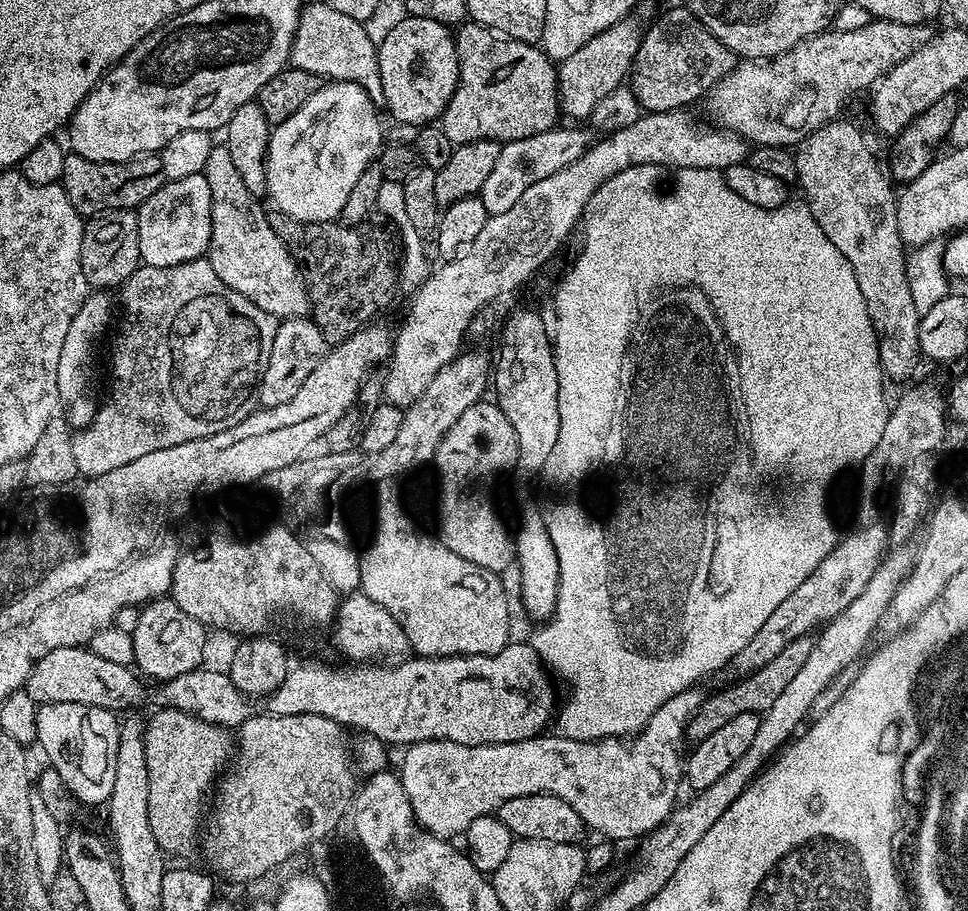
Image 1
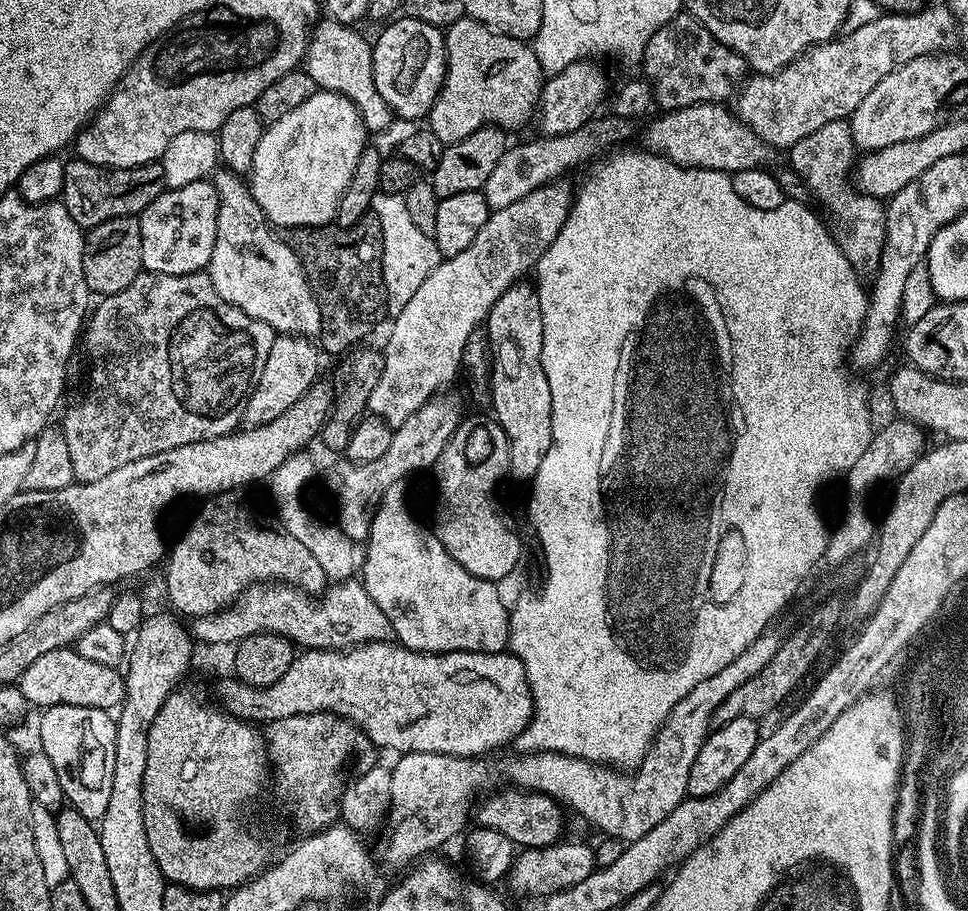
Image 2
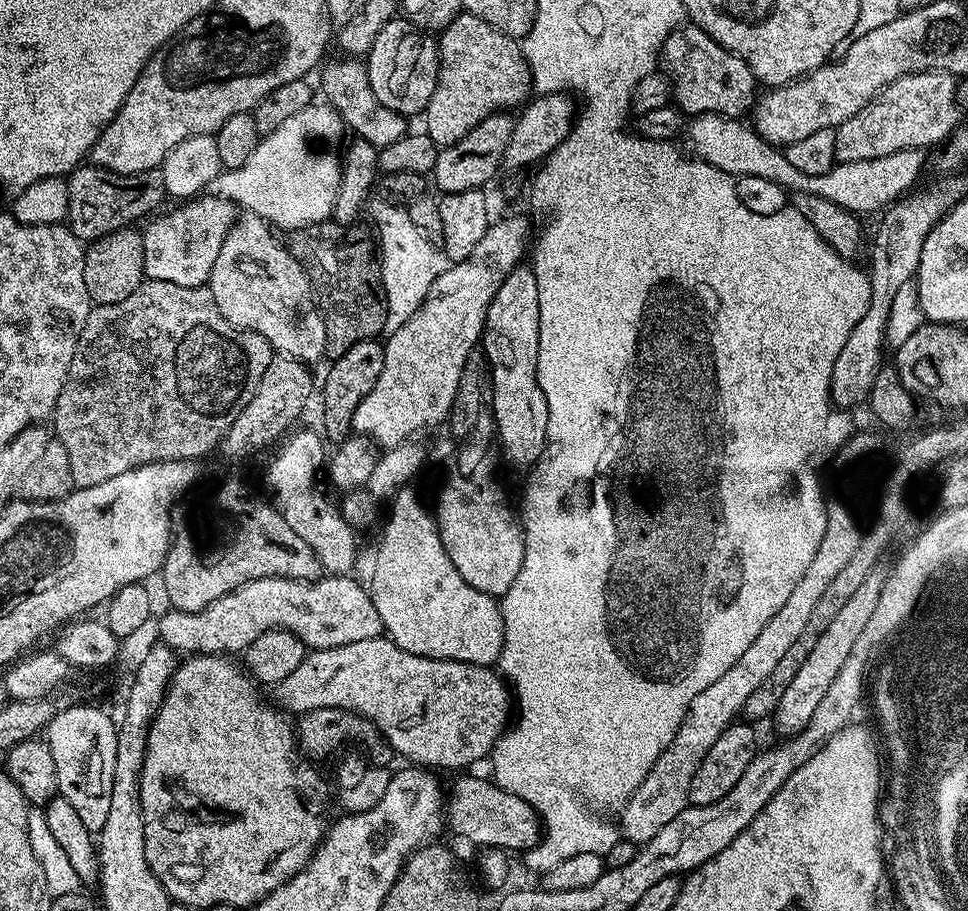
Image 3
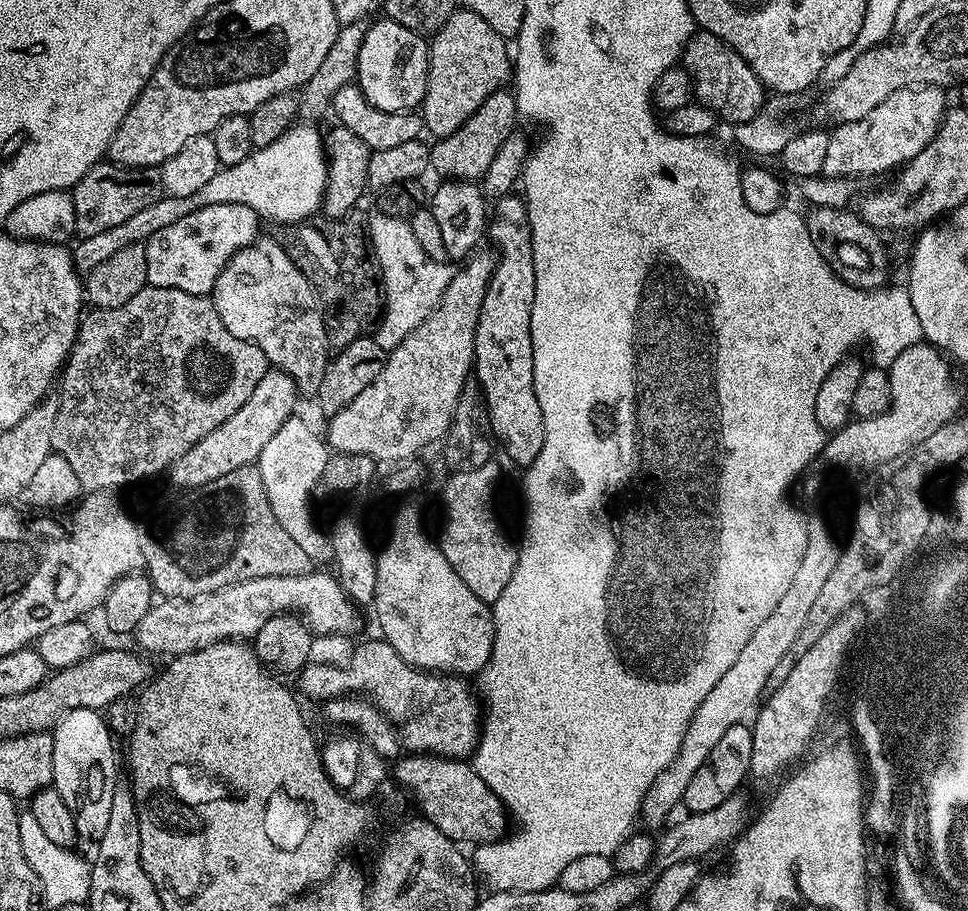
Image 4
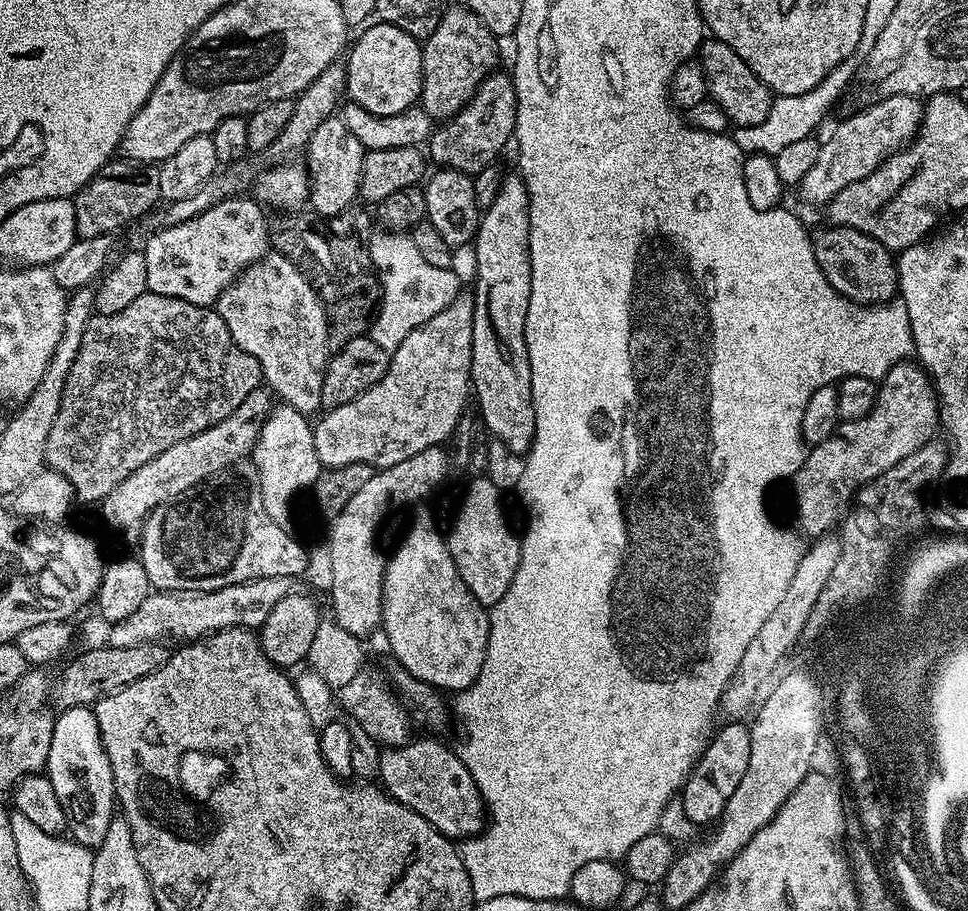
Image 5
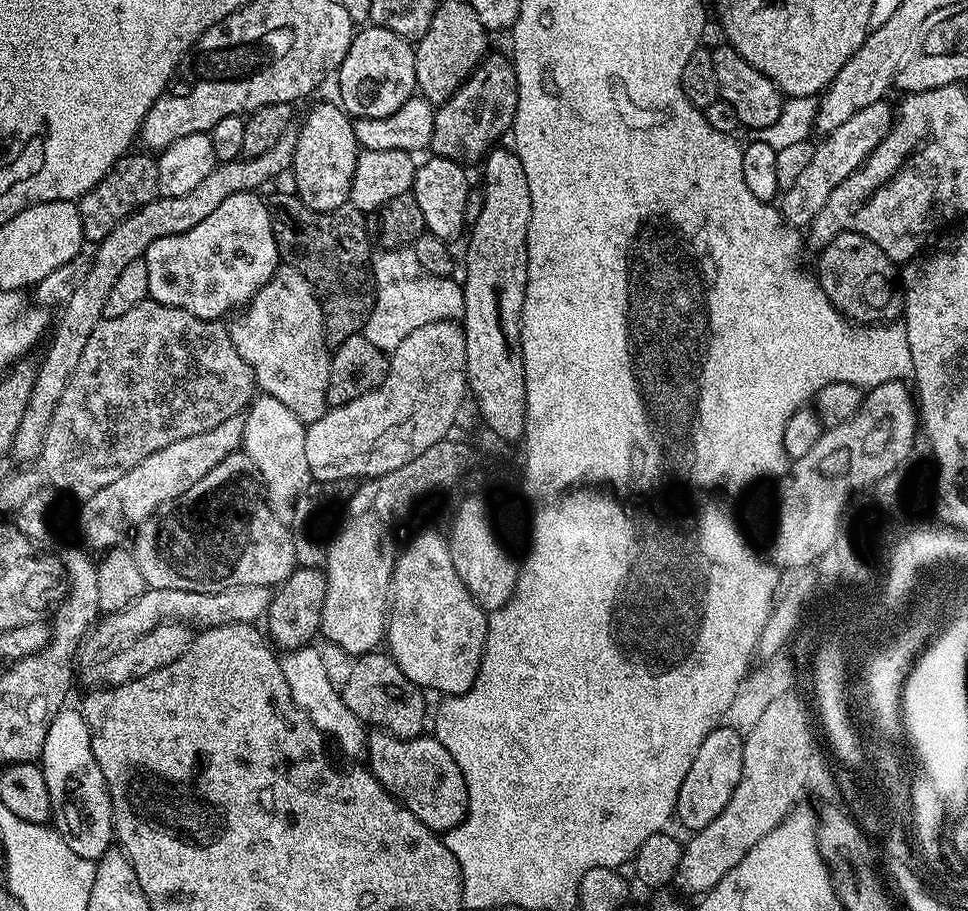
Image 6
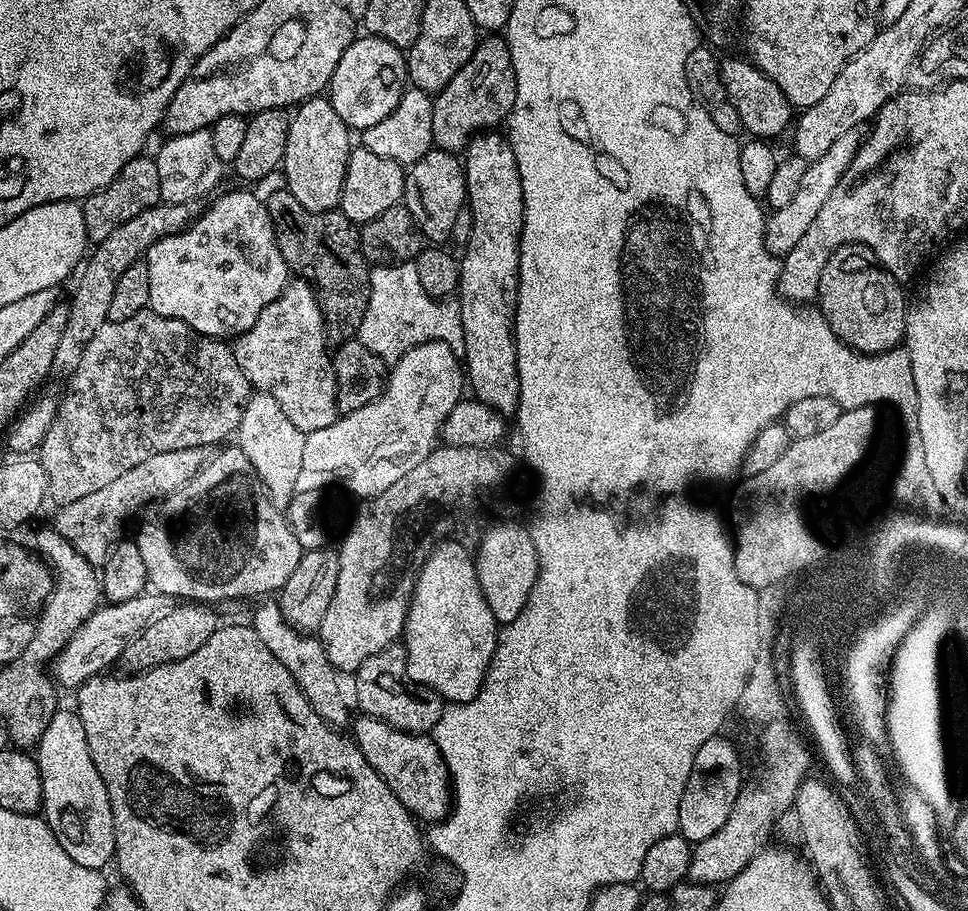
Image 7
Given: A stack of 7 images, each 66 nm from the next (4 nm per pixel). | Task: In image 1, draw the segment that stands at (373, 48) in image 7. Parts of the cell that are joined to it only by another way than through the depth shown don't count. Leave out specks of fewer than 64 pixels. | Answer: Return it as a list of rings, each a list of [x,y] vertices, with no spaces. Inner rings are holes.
[[[405,15],[378,44],[378,66],[382,78],[384,91],[384,104],[392,111],[396,120],[404,124],[415,126],[428,126],[439,121],[444,115],[448,100],[460,81],[460,59],[456,53],[456,37],[453,29],[442,22],[434,22],[430,18],[418,18]]]

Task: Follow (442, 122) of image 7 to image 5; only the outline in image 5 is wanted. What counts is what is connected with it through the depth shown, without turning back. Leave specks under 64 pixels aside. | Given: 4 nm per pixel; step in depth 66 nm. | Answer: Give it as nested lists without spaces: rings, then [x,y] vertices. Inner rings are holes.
[[[500,71],[489,74],[461,112],[457,112],[451,120],[443,121],[429,135],[426,152],[433,165],[475,174],[495,165],[496,155],[507,144],[509,147],[516,130],[516,87],[511,75],[507,71]]]

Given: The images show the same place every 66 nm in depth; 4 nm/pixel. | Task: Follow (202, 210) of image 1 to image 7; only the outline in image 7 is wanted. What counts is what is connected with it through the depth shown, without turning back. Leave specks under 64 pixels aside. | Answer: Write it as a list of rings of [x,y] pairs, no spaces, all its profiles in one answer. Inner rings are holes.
[[[228,192],[225,196],[218,197],[209,208],[207,205],[188,227],[183,228],[176,234],[170,234],[158,242],[154,242],[154,246],[150,246],[150,250],[146,253],[146,263],[150,274],[148,308],[166,318],[186,322],[186,326],[190,326],[200,336],[214,336],[217,338],[235,338],[240,333],[248,330],[250,326],[254,326],[254,322],[258,320],[258,314],[262,314],[262,310],[266,306],[270,306],[270,302],[274,302],[274,298],[278,298],[282,294],[282,290],[290,279],[290,269],[278,250],[278,242],[272,229],[270,214],[265,201],[260,196],[259,198],[256,197],[252,192]]]

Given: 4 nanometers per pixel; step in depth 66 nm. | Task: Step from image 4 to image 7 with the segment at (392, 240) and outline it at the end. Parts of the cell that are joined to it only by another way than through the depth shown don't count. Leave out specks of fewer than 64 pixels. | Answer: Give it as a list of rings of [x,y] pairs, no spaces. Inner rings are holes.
[[[415,263],[373,267],[370,272],[370,302],[362,318],[358,339],[366,350],[378,354],[378,358],[388,366],[396,364],[402,354],[427,340],[440,340],[456,353],[463,353],[464,331],[459,303],[428,294],[422,286],[422,278],[418,278]]]

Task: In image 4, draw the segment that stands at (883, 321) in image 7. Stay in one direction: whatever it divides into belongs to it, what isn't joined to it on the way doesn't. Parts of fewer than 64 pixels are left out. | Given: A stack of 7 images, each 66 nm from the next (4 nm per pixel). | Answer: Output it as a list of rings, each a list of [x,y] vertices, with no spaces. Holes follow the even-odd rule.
[[[818,206],[808,211],[805,220],[811,241],[832,271],[855,288],[864,291],[881,289],[888,278],[888,254],[881,233],[861,219],[859,213],[850,212],[848,208]]]

